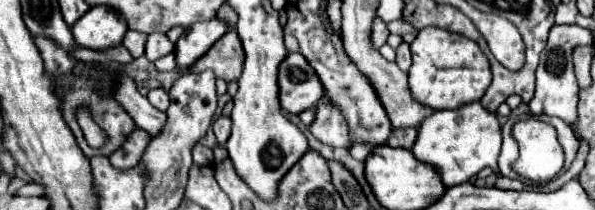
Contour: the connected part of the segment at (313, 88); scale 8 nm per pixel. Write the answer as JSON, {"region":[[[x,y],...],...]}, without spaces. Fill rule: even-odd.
{"region":[[[289,53],[279,65],[279,99],[281,107],[293,115],[303,113],[317,105],[325,95],[315,69],[299,53]]]}

